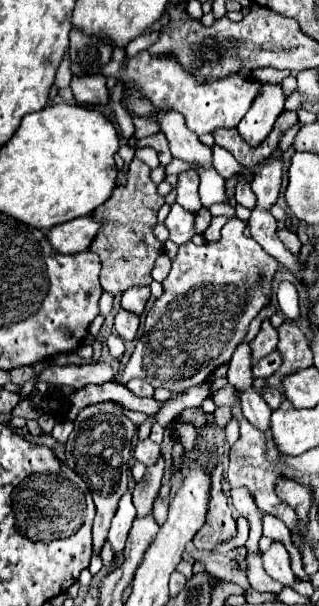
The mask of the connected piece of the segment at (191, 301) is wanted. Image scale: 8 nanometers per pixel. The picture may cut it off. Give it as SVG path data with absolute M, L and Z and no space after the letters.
M231 218L221 230L221 240L207 242L203 246L195 246L193 242L179 246L171 272L163 280L165 292L155 300L153 308L149 310L143 336L137 340L135 352L131 354L129 362L123 366L123 372L119 376L113 374L109 362L99 360L95 364L85 364L85 366L73 366L73 364L47 366L37 376L37 382L47 382L53 386L73 386L79 390L87 384L105 384L105 382L127 384L131 378L141 378L149 382L153 388L163 386L173 394L201 384L219 364L231 360L235 346L241 344L243 338L247 336L249 322L271 300L271 290L261 282L261 270L277 270L277 262L267 252L263 252L263 248L259 248L259 244L253 238L247 238L243 230L245 230L245 222L241 222L239 218Z

